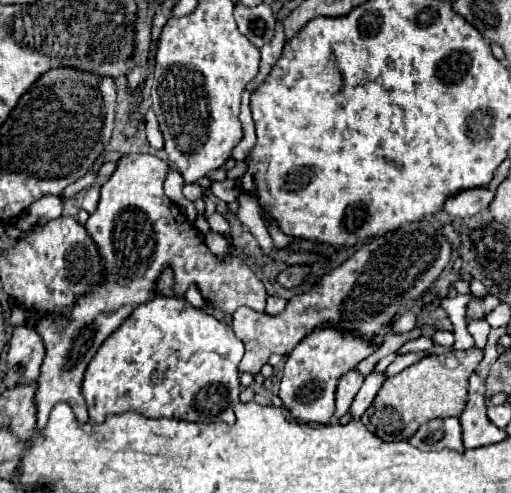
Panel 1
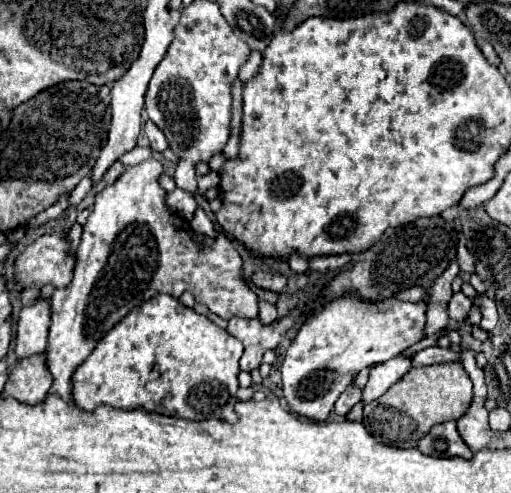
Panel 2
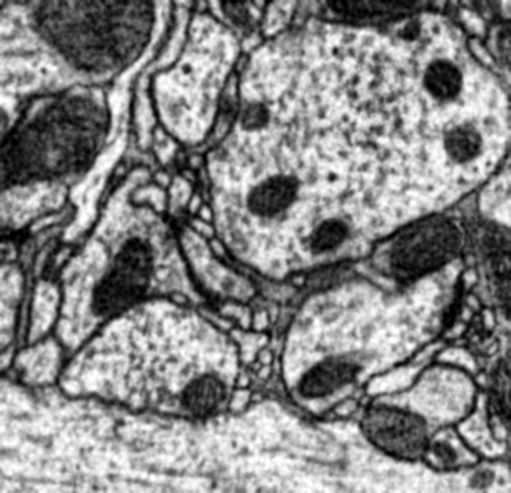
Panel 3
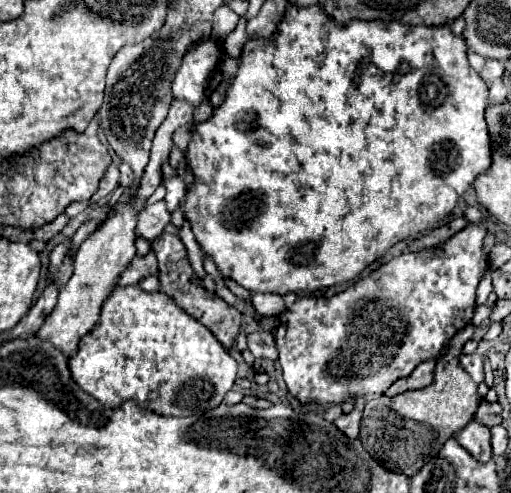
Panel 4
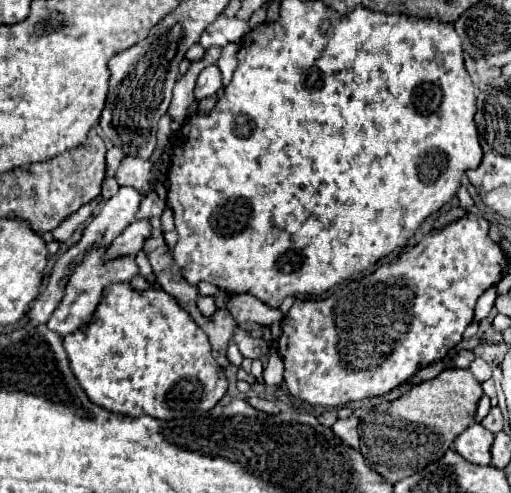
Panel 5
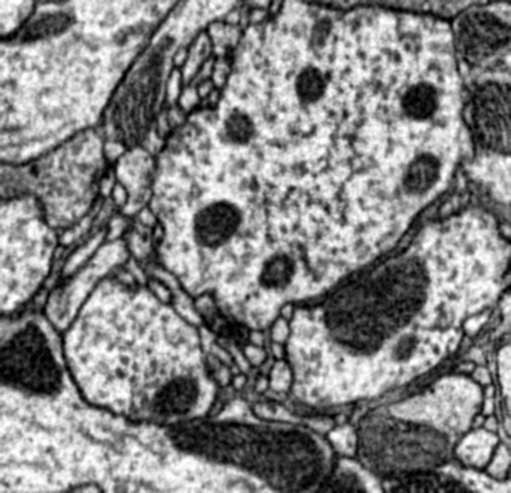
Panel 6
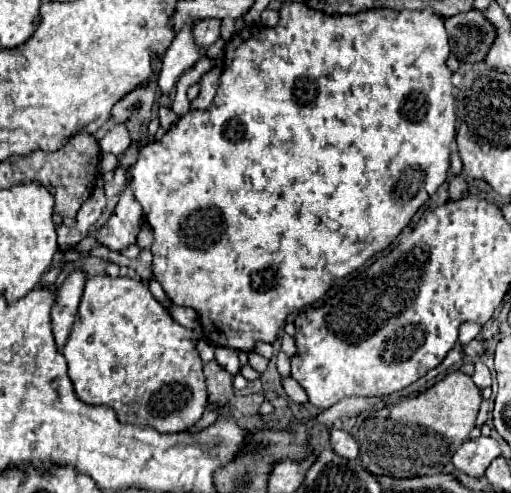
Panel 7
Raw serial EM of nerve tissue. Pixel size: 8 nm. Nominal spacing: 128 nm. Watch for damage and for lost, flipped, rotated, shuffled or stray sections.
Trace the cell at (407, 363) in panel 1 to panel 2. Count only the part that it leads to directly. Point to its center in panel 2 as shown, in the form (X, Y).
(433, 355)

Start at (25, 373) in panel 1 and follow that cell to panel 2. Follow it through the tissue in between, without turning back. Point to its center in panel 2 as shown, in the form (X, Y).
(35, 319)

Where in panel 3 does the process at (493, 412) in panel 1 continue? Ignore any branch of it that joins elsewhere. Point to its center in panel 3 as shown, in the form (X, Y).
(500, 431)

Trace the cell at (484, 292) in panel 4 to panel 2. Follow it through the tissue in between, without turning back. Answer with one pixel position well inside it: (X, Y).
(466, 260)

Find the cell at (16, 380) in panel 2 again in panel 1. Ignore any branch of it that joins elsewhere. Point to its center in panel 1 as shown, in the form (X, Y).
(17, 407)

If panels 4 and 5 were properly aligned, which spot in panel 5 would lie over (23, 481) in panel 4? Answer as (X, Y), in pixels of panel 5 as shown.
(23, 481)

